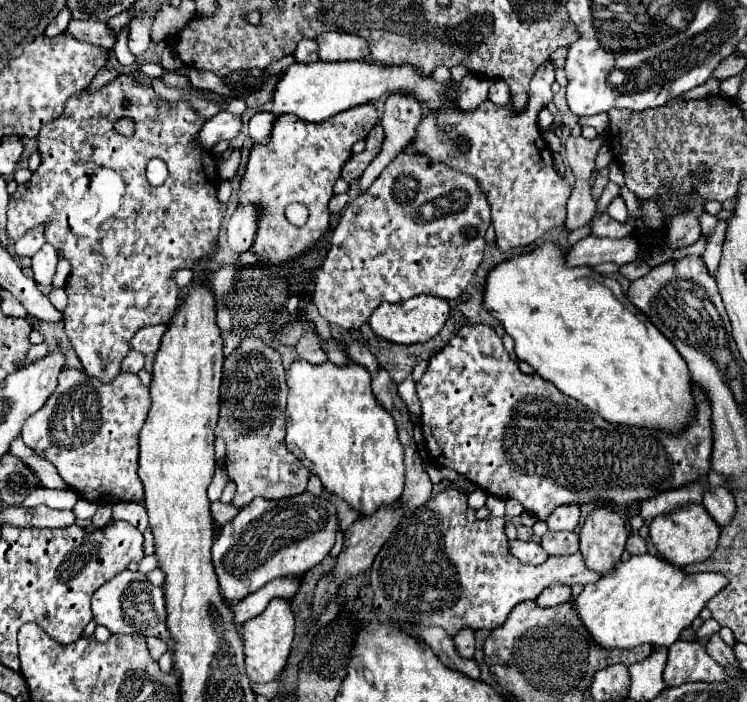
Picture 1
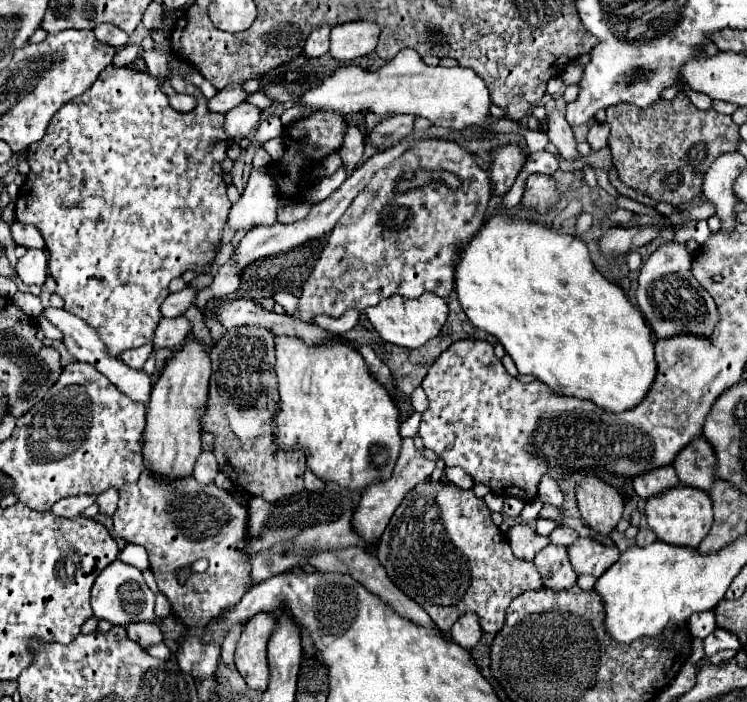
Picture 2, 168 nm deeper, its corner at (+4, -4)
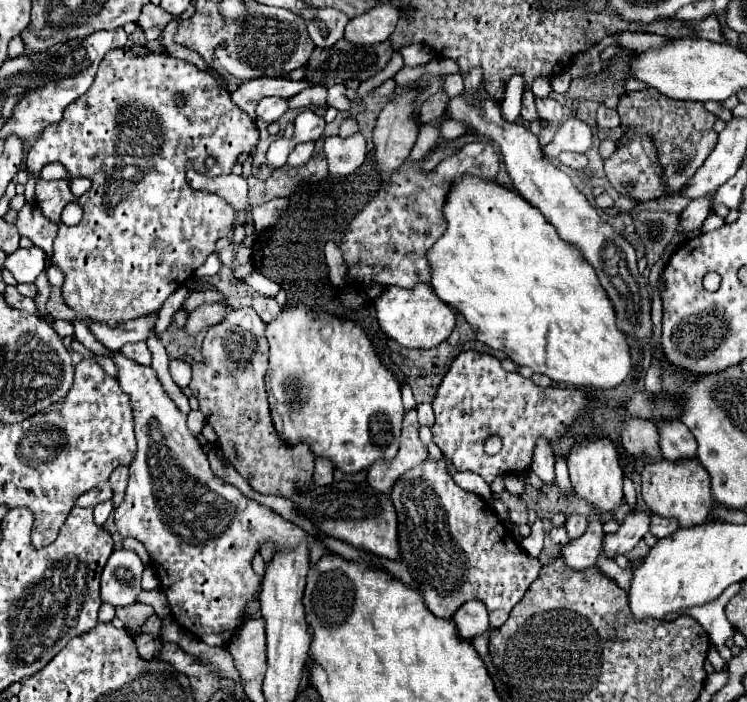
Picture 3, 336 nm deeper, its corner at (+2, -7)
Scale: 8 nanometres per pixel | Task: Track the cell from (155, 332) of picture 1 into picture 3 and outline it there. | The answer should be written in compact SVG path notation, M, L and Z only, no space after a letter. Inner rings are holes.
M212 302L212 304L202 304L200 308L196 308L190 316L188 322L184 326L184 330L192 336L200 334L204 328L210 328L218 322L222 322L222 318L226 316L226 302Z

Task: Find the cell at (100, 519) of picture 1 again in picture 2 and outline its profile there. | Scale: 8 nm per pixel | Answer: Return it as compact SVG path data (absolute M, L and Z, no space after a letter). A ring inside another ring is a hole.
M116 489L104 491L104 495L98 495L98 499L96 499L96 505L100 507L100 515L108 515L108 517L114 515L116 503L118 503L118 491Z

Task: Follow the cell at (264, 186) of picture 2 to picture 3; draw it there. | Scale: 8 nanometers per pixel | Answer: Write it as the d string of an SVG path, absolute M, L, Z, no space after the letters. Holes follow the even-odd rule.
M284 138L274 140L272 146L268 148L268 154L266 154L268 162L270 162L272 166L276 166L276 168L278 168L278 166L284 166L284 164L286 164L286 158L288 158L288 154L292 152L294 146L296 146L294 140L284 140Z

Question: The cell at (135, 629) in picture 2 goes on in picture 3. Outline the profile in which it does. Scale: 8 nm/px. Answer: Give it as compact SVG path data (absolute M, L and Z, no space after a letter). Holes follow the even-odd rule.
M134 602L134 604L128 604L128 606L118 606L116 608L116 616L130 630L140 628L150 618L150 614L154 614L154 608L150 604L140 604L140 602Z

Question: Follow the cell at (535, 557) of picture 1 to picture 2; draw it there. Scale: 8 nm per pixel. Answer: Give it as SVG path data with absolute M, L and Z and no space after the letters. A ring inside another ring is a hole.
M556 545L544 547L534 557L534 565L542 575L544 589L566 591L566 589L574 587L574 583L578 579L578 575L572 571L572 567L568 567L566 547L556 547Z

